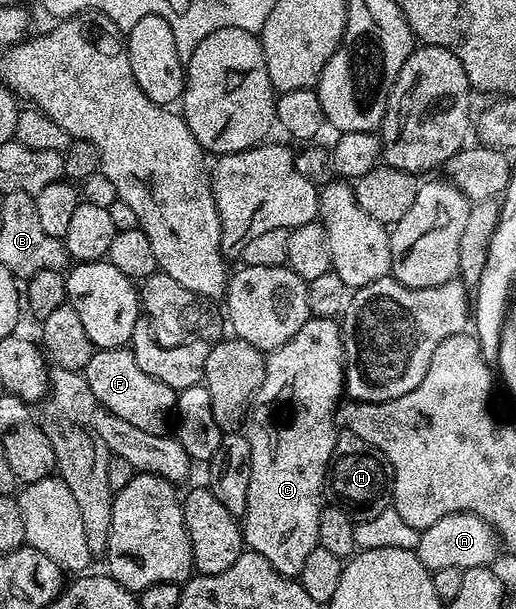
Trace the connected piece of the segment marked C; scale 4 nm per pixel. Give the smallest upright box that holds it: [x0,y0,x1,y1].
[243,316,344,579]

